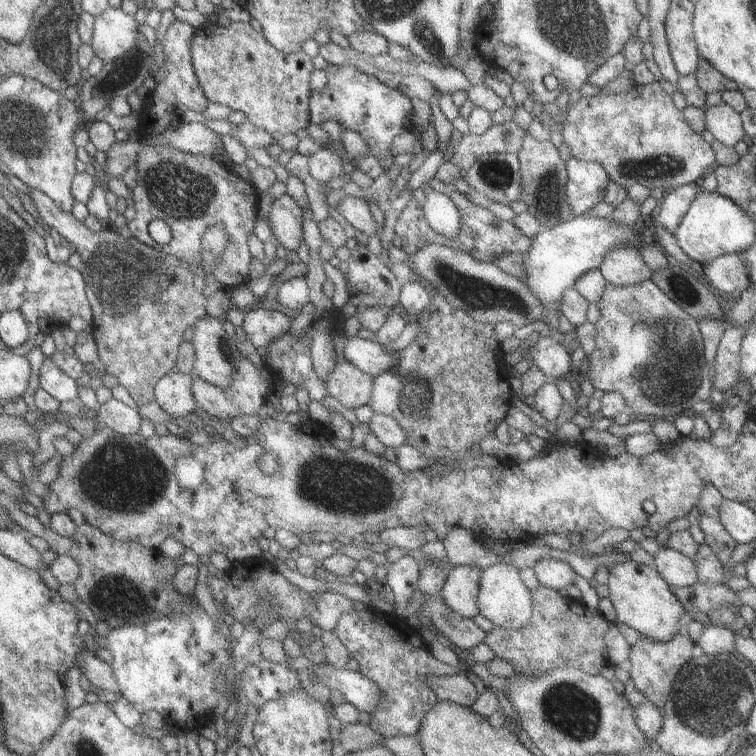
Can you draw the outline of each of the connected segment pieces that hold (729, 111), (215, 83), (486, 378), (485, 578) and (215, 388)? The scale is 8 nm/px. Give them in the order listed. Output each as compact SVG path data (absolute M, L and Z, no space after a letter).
M726 103L705 109L705 128L722 144L734 146L745 134L740 113Z
M234 21L229 27L220 25L220 22L206 22L197 28L192 46L194 66L200 84L212 104L226 104L232 110L241 110L248 120L271 133L276 141L282 136L296 134L310 126L313 100L312 74L316 68L314 58L306 52L285 53L272 44L263 31L257 32L252 24L244 21Z
M440 293L430 299L416 321L420 323L422 332L409 346L393 352L397 354L399 363L375 377L368 405L374 413L393 416L407 433L406 444L433 458L433 462L435 458L447 456L457 459L470 457L470 448L483 438L494 435L496 426L504 422L512 406L514 393L509 383L512 369L508 367L500 342L495 337L494 325L475 321L466 311L446 302Z
M496 563L483 568L479 584L479 613L488 618L495 628L519 629L532 616L531 590L524 584L519 568L512 563Z
M242 358L239 362L239 372L235 377L235 384L230 388L222 388L221 386L212 384L204 377L194 376L193 384L194 396L197 403L206 412L216 416L224 422L225 425L230 425L230 418L242 416L242 414L255 415L260 412L260 408L268 402L268 394L270 394L270 384L266 382L266 378L262 376L262 372L246 358Z

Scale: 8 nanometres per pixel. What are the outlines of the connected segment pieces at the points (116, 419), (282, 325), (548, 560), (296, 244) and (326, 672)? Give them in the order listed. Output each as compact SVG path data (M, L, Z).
M114 398L101 406L97 417L100 423L110 425L110 428L122 435L140 433L142 428L141 407L138 404L129 406Z
M260 306L247 312L244 329L248 340L257 349L268 348L269 344L289 331L292 318L281 311L274 311Z
M552 557L541 558L532 568L540 586L554 590L573 584L577 575L570 563Z
M286 193L277 198L272 205L268 221L272 228L273 239L288 251L297 251L305 242L306 214L302 206Z
M330 663L327 666L319 666L315 664L309 670L312 669L330 690L336 689L342 692L347 702L353 704L358 711L372 713L379 705L379 699L383 695L379 693L379 686L362 676L358 670L354 668L342 670Z

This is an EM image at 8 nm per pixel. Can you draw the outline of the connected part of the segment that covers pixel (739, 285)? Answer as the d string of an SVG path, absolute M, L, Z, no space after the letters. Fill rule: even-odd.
M728 253L711 260L704 265L698 265L698 269L708 282L708 286L719 295L734 290L745 291L751 286L749 268L743 263L740 253Z

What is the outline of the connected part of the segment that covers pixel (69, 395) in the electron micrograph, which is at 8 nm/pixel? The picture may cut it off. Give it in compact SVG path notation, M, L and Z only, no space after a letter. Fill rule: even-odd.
M46 357L42 364L40 383L41 388L44 388L62 402L74 400L79 396L80 386L76 379L65 373L50 357Z

